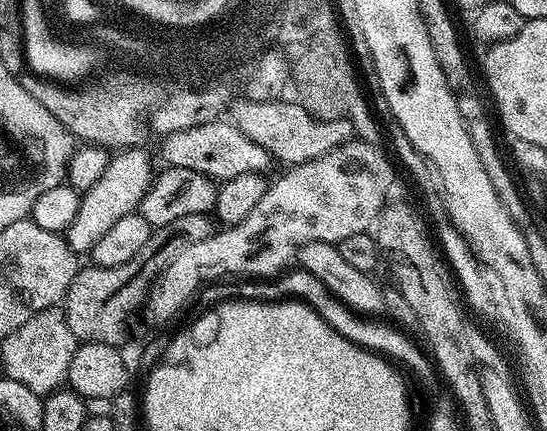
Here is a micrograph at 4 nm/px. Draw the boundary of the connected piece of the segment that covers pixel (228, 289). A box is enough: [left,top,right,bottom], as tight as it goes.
[199,268,442,396]

